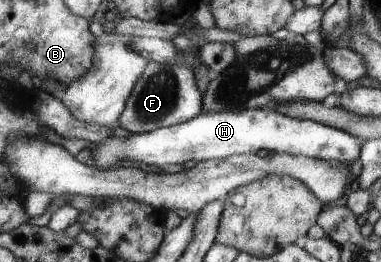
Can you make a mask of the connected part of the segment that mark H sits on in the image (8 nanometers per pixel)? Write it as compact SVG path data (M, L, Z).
M260 107L260 108L249 108L249 109L240 109L240 110L229 110L229 111L213 111L209 110L207 112L201 112L199 115L196 115L195 117L192 117L191 119L188 119L187 121L181 122L180 124L175 124L172 126L162 127L156 130L153 130L152 132L143 132L142 134L131 134L127 139L123 139L122 137L115 137L114 135L109 136L103 143L98 144L97 147L93 149L90 149L92 152L92 156L95 159L95 167L97 166L99 169L109 169L109 168L121 168L119 167L119 163L121 161L138 161L141 163L147 163L151 165L156 165L157 167L163 167L163 165L173 165L176 163L187 163L190 159L195 159L198 162L203 160L212 160L212 159L221 159L226 158L227 156L233 155L233 154L255 154L259 150L267 150L269 153L277 152L277 153L288 153L288 154L295 154L310 158L315 158L318 160L333 160L334 162L339 163L351 163L351 161L356 161L356 164L358 164L358 159L360 157L360 149L362 148L362 143L350 133L347 133L346 131L335 129L334 127L329 127L326 125L323 125L322 123L311 121L311 120L300 120L297 118L290 118L289 116L280 114L278 111L275 111L271 107Z

